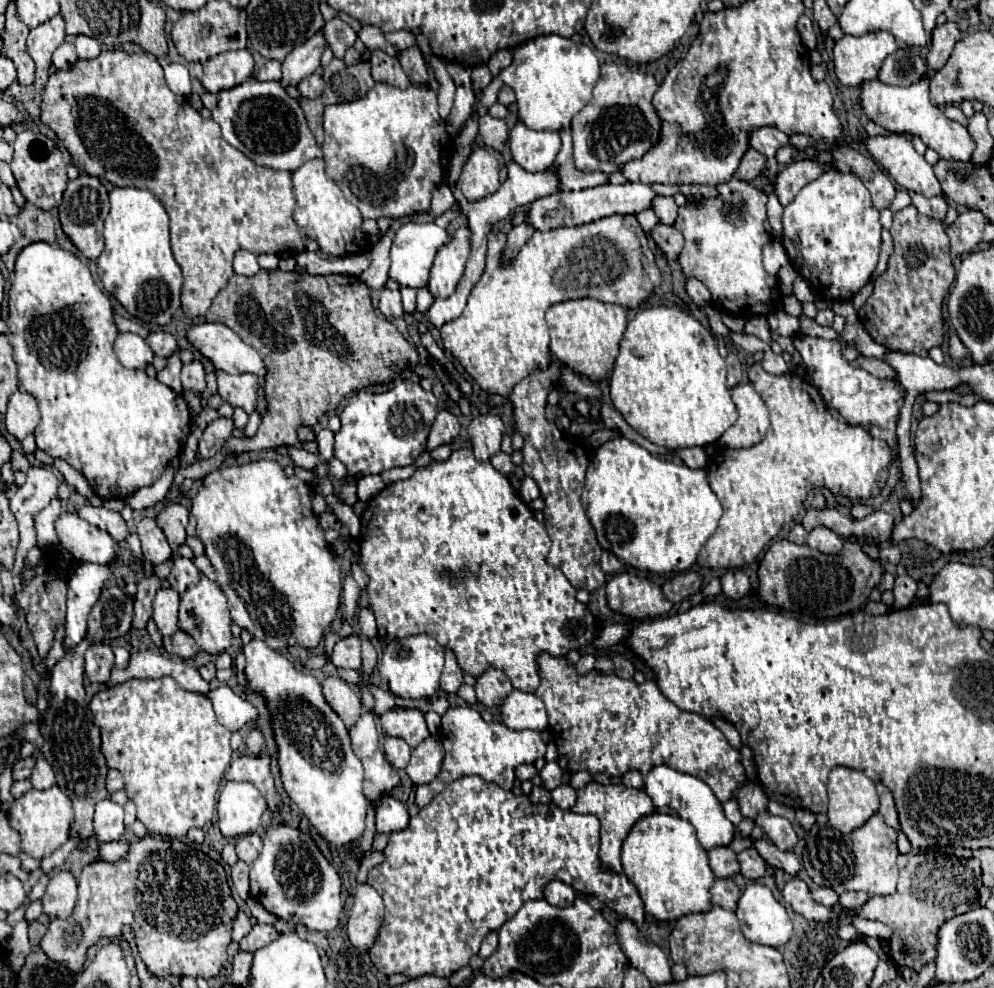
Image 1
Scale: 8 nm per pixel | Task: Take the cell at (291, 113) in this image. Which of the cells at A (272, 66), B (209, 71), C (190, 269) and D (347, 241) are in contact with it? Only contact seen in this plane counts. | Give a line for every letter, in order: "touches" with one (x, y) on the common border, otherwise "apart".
A: touches (264, 81)
B: touches (235, 85)
C: touches (242, 151)
D: touches (306, 161)

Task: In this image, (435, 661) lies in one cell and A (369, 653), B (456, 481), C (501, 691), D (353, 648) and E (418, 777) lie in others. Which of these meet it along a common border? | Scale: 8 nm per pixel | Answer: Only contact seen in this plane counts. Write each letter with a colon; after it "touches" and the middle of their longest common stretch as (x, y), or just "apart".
A: touches (377, 660)
B: touches (416, 634)
C: apart
D: apart
E: apart

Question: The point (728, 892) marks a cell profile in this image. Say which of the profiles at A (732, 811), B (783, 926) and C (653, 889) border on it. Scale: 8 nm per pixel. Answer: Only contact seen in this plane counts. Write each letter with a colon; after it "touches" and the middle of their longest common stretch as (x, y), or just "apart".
A: apart
B: touches (738, 900)
C: touches (709, 892)

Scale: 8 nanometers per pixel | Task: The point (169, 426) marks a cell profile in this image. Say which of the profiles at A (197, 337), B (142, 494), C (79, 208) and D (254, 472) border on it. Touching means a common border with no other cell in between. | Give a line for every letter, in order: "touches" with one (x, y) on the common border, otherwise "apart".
A: apart
B: touches (145, 486)
C: touches (83, 259)
D: apart

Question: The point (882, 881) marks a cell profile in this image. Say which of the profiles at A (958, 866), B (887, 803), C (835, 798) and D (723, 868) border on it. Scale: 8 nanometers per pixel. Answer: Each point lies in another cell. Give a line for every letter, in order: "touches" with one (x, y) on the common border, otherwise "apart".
A: touches (896, 882)
B: touches (886, 822)
C: touches (853, 829)
D: apart

